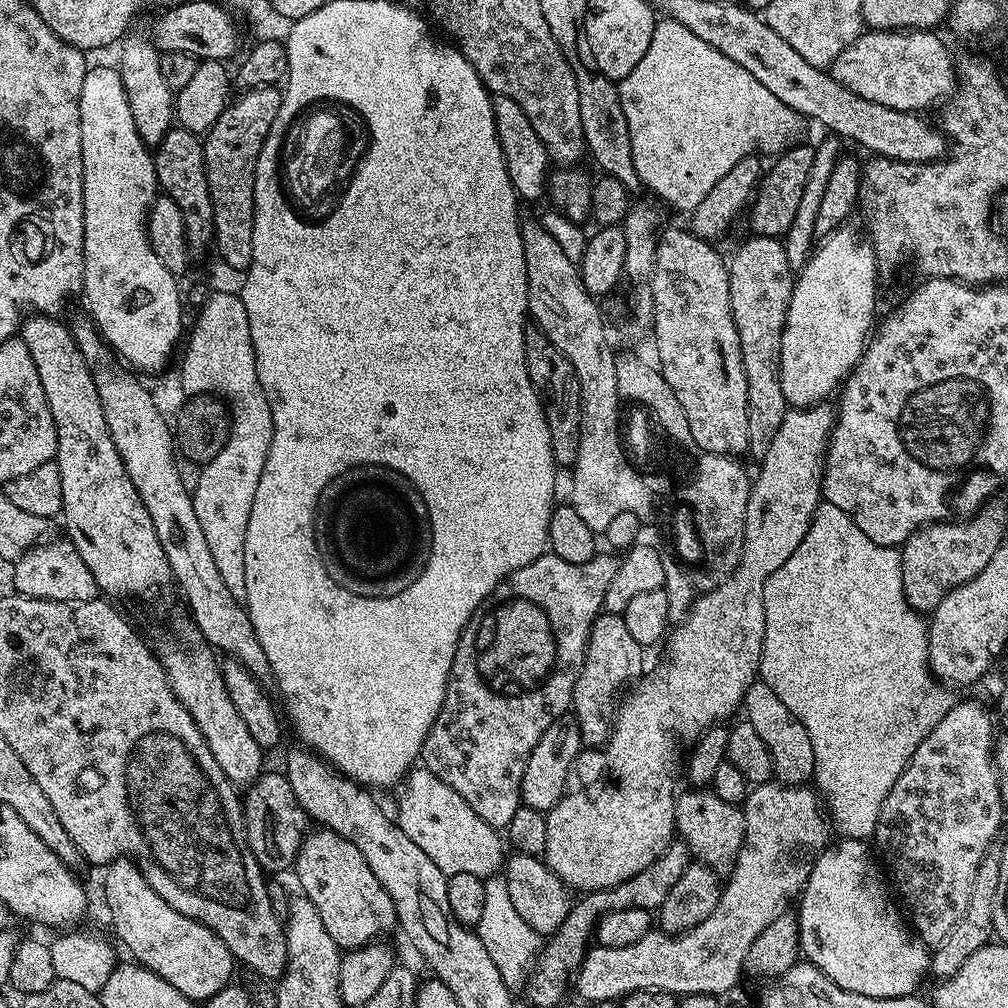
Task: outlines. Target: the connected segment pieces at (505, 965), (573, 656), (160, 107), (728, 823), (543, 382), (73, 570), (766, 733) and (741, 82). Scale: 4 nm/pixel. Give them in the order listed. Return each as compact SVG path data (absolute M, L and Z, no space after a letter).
M503 875L489 876L484 880L486 898L482 909L482 918L474 926L474 931L480 937L482 946L486 946L486 954L498 966L498 974L506 982L506 986L513 990L525 987L528 973L532 971L536 957L542 947L541 933L534 931L518 914L514 902L510 899L510 890L506 887Z
M551 554L539 556L534 562L530 562L526 566L522 566L510 573L488 595L487 600L481 603L462 630L460 641L454 654L452 669L448 675L444 701L440 707L438 718L434 718L434 726L430 726L430 734L426 734L426 742L420 751L420 760L423 767L428 768L438 778L442 778L442 782L446 782L446 786L450 786L450 790L458 790L458 794L462 794L462 798L466 798L466 802L470 802L470 810L474 810L474 814L478 814L478 818L482 818L482 822L486 822L491 828L497 830L507 829L508 823L511 822L514 814L522 806L520 799L522 774L526 774L526 762L530 762L530 754L534 750L534 746L538 746L538 738L542 738L542 734L546 734L546 730L550 730L553 722L559 716L565 715L572 707L574 682L584 665L584 655L586 654L586 646L590 638L592 624L596 621L597 616L600 615L604 607L606 590L610 590L610 582L614 582L618 560L615 555L612 556L598 554L590 562L578 562L577 564L574 562L562 562L562 558Z
M147 35L131 36L127 37L118 61L122 86L126 90L130 112L134 114L134 126L138 126L142 142L149 146L158 146L164 135L174 126L174 93L170 86L166 86L166 78L162 78L162 53L157 50L155 43L150 42Z
M692 786L676 798L676 832L679 839L699 863L713 868L718 874L731 873L746 834L744 809L741 805L722 802L718 794L707 787Z
M535 326L524 329L524 349L526 350L526 370L530 374L530 382L536 387L536 391L543 397L544 417L550 430L550 450L554 454L557 465L561 469L571 469L578 458L578 442L580 441L580 387L578 378L574 374L574 366L550 338L546 338L543 330Z
M45 539L21 558L15 561L12 572L12 584L22 596L33 596L39 600L94 600L98 589L94 582L94 574L82 562L82 554L72 545L71 540Z
M754 682L746 690L742 705L743 715L758 730L762 742L766 742L766 750L770 750L772 774L779 783L807 785L813 779L814 746L810 746L810 734L806 734L806 726L786 710L786 706L778 699L778 694L770 690L762 682Z
M667 18L657 19L654 26L654 38L650 38L650 47L646 49L646 54L642 54L642 62L638 62L638 66L634 66L634 70L630 70L630 74L626 74L626 78L619 81L618 87L622 98L622 110L626 110L626 122L630 126L630 146L634 154L634 170L638 170L641 185L645 189L648 187L657 196L653 196L657 201L663 202L665 205L668 203L670 207L677 208L678 211L685 212L685 214L691 214L710 193L710 190L714 189L714 186L734 166L737 166L744 156L755 152L760 154L783 152L785 148L792 147L801 139L800 131L803 130L805 124L797 112L790 110L782 102L778 102L778 98L774 98L774 94L770 94L770 90L766 90L766 86L762 86L762 82L758 82L758 78L754 78L754 74L750 74L750 70L742 70L742 66L738 66L738 62L734 62L730 58L726 58L726 54L714 50L714 46L710 46L710 42L702 42L702 38L698 38L698 34L694 34L694 30L686 30L686 26L682 26L682 22L674 22Z

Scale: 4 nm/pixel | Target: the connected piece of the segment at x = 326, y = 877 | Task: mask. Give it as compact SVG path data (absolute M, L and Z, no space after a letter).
M320 826L309 831L296 855L294 873L300 883L299 891L307 896L322 917L322 926L342 950L361 948L379 941L391 928L397 927L394 902L382 890L382 882L374 878L366 858L358 846L337 832Z

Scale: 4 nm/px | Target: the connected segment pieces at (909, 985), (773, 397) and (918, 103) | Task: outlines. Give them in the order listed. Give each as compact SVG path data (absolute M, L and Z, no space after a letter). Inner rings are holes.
M840 838L837 841L837 844L836 841L829 843L820 853L820 857L813 862L810 878L805 882L804 891L798 900L801 953L806 957L807 963L818 966L818 970L822 970L822 974L842 986L842 990L866 994L879 1000L902 1000L911 997L915 993L912 991L923 982L924 975L929 975L929 945L922 943L906 923L873 849L862 840Z
M749 235L749 240L727 261L730 278L730 310L734 314L734 326L738 330L738 342L742 346L742 366L746 370L746 402L750 430L748 431L748 452L759 458L766 454L768 443L778 434L782 418L790 405L782 394L780 381L780 351L782 330L786 326L786 310L790 306L794 271L786 258L783 239L774 236Z
M932 30L861 31L860 37L834 60L830 71L840 85L854 90L866 102L921 113L922 108L947 100L958 83L957 65L952 65L947 46L936 34Z

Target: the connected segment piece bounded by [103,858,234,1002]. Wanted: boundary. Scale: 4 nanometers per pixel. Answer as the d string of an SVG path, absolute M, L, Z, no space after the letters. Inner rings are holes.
M121 858L113 860L103 869L104 900L112 911L116 923L116 936L124 943L131 959L141 967L158 974L174 990L178 990L187 1000L203 1002L227 988L233 979L234 961L230 950L202 922L186 918L174 906L170 906L146 882L135 860Z

